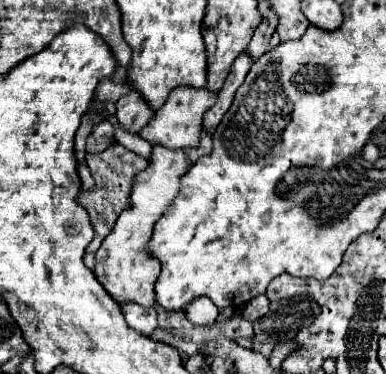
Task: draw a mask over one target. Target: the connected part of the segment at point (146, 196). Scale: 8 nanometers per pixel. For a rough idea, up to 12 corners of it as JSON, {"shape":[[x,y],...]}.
{"shape":[[156,145],[134,177],[130,209],[96,251],[114,301],[152,307],[152,227],[188,171],[184,151]]}

